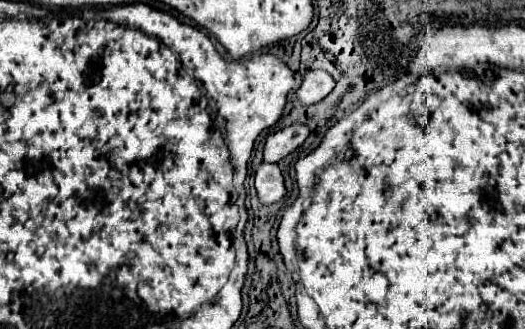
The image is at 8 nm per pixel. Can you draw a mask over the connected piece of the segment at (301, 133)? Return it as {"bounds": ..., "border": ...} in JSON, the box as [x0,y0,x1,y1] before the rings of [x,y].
{"bounds":[263,124,309,164],"border":[[[291,124],[287,128],[281,128],[269,134],[263,148],[263,160],[277,164],[287,154],[297,150],[305,142],[307,136],[309,136],[309,128],[305,124]]]}

